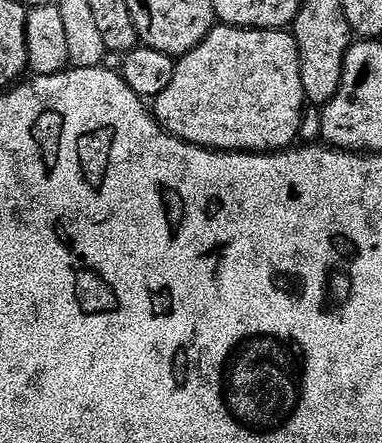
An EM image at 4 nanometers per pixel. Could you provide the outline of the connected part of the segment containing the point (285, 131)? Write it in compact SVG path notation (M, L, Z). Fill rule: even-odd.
M216 24L209 32L209 36L205 36L205 40L201 40L201 44L197 48L193 48L176 61L173 81L169 83L169 88L165 88L165 92L161 92L161 96L154 98L153 113L155 121L174 138L180 138L181 141L194 146L203 146L206 150L270 154L288 149L299 137L299 129L303 123L305 113L305 99L303 97L303 85L301 84L301 64L299 63L299 44L295 40L294 33L287 30L240 30L237 26Z

